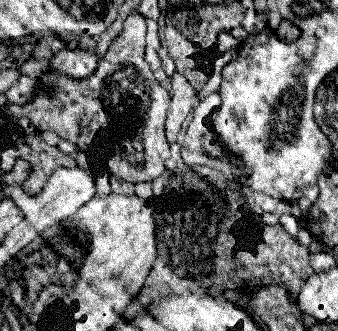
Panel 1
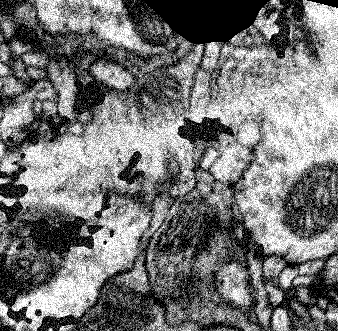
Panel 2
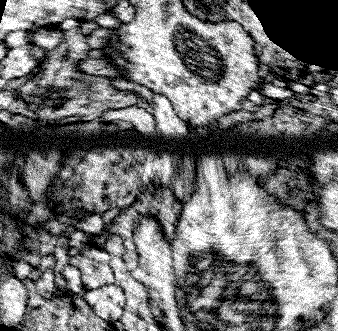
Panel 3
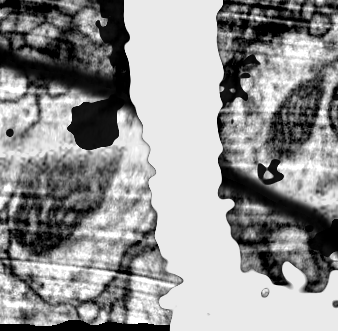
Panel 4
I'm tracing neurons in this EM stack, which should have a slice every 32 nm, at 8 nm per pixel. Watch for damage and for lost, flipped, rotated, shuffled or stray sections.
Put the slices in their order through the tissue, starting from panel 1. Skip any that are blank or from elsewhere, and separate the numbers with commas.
1, 4, 3, 2

